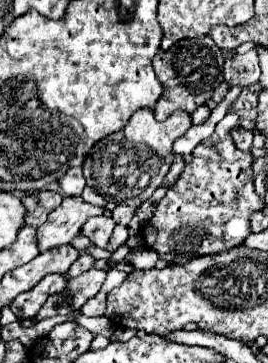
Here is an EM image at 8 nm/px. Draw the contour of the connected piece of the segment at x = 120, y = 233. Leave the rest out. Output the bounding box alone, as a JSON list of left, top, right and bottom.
[108,226,128,252]

